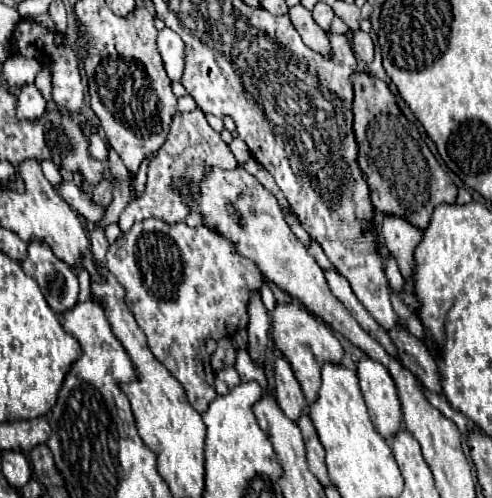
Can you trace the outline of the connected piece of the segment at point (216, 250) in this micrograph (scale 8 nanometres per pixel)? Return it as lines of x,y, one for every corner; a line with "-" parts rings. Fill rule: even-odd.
156,217
134,223
116,243
110,245
106,255
108,271
124,285
126,303
136,315
140,329
146,333
150,351
168,367
168,371
182,383
192,407
204,413
214,401
216,391
212,383
212,367
206,355
206,339
232,337
240,327
248,325
248,303
254,289
262,289
264,277
254,261
238,255
234,243
222,237
218,231
198,225
188,227
186,223
168,225
-
142,265
146,265
146,285
142,279

